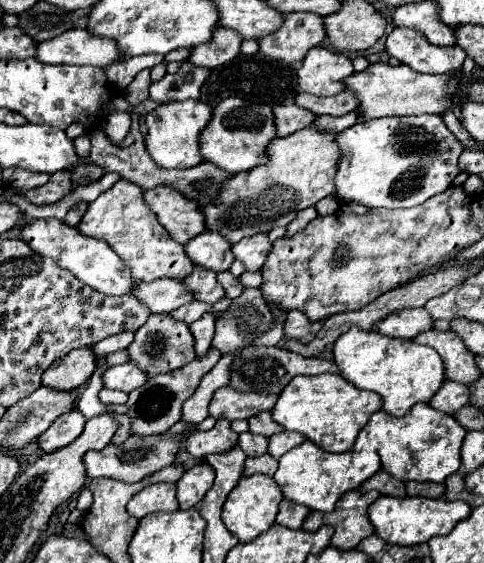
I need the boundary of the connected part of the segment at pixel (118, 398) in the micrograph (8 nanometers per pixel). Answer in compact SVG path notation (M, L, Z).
M103 388L99 395L100 401L104 404L125 404L128 400L128 394L118 390L109 390Z

